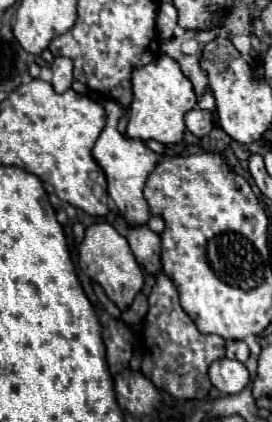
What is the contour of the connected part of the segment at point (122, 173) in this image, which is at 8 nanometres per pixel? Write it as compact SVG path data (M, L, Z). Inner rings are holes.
M106 100L104 104L104 110L106 110L106 126L104 130L100 132L94 148L92 148L92 156L94 160L100 164L100 168L104 170L106 174L106 180L108 180L108 196L114 200L118 212L128 220L128 224L132 226L138 226L138 224L146 224L148 218L150 218L150 210L148 210L148 204L142 196L142 188L146 184L146 178L150 176L152 168L156 168L156 164L160 164L160 160L164 158L162 154L156 154L152 152L150 148L146 148L144 142L140 140L132 140L132 138L126 138L122 136L118 130L116 130L116 124L118 124L118 118L122 116L122 108L114 102L114 100Z

